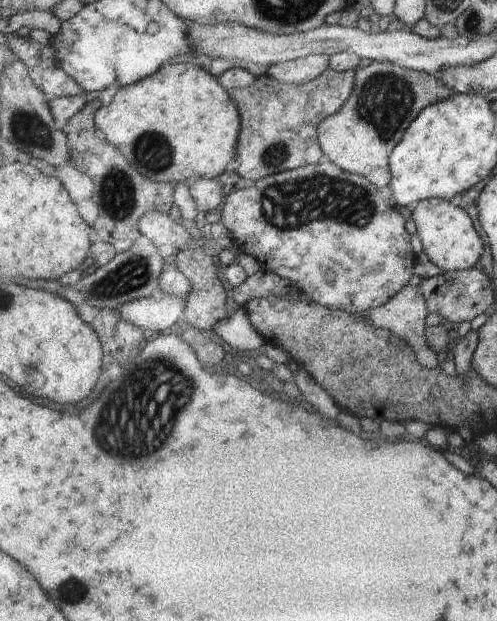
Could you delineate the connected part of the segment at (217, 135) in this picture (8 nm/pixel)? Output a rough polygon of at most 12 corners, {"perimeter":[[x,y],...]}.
{"perimeter":[[164,63],[95,121],[159,183],[216,179],[242,118],[219,77]]}

